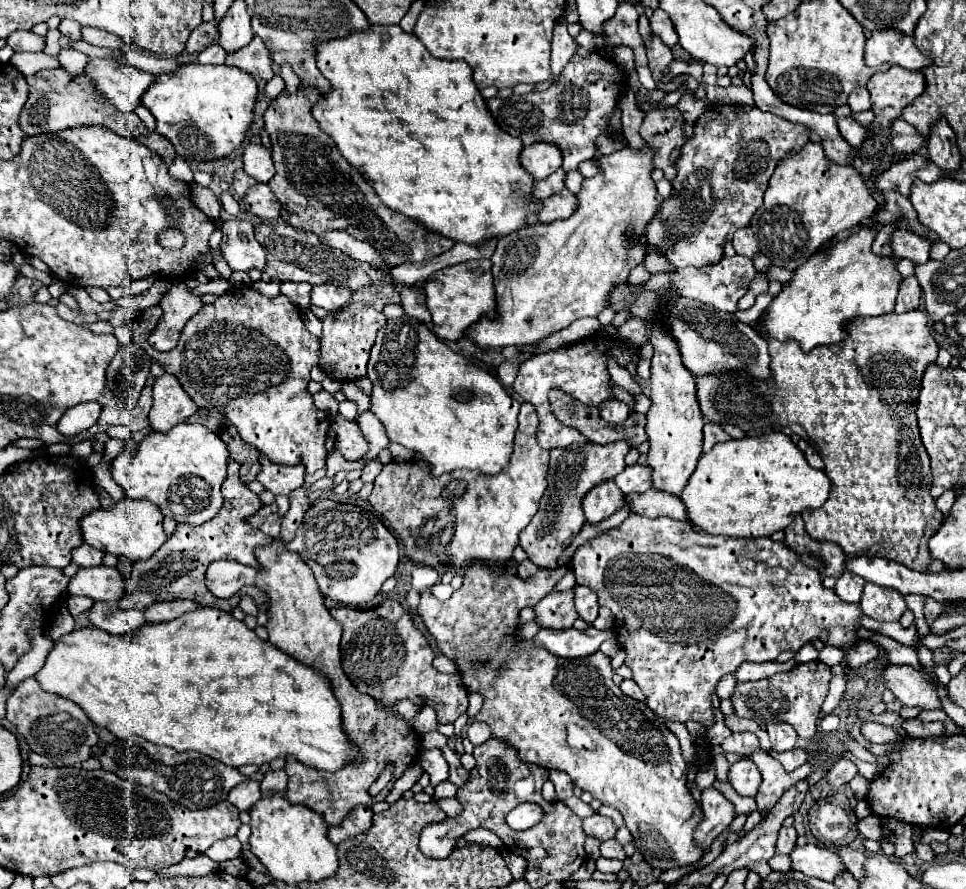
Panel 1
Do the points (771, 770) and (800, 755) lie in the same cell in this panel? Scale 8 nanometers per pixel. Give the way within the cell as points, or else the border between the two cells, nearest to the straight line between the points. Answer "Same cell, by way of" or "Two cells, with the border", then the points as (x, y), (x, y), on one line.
Two cells, with the border (770, 753), (782, 764), (786, 772), (794, 772), (800, 766), (807, 764), (815, 753)

